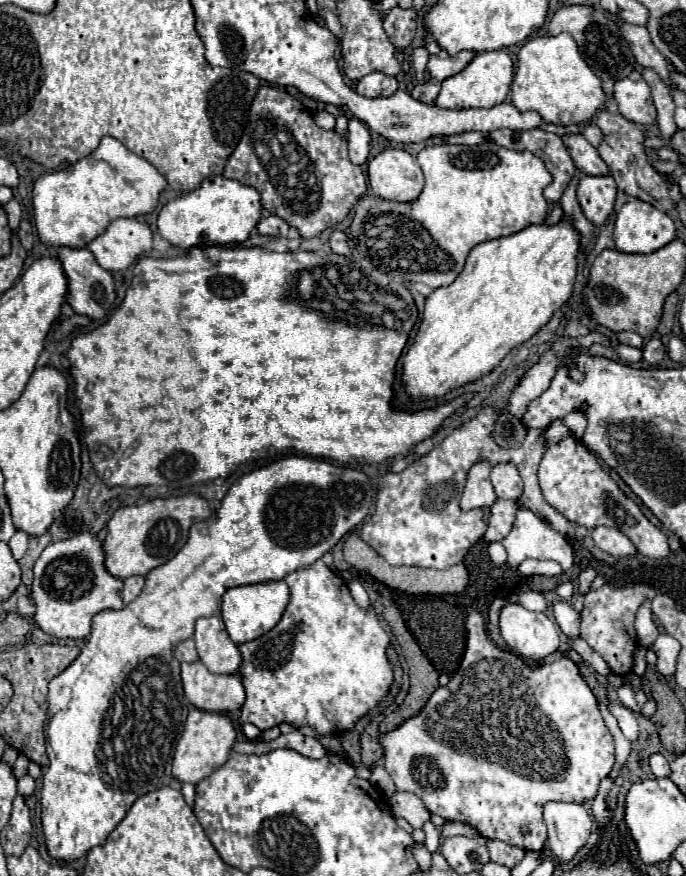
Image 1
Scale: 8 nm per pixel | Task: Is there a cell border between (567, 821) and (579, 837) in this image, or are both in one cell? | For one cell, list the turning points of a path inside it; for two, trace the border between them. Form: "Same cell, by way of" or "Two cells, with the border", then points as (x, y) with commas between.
Same cell, by way of (572, 831)

